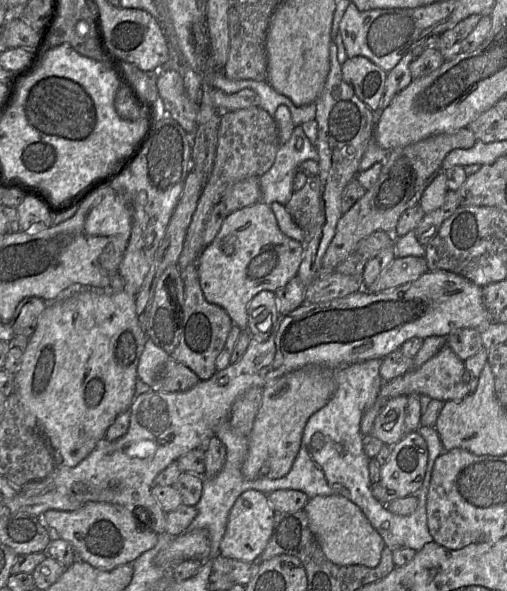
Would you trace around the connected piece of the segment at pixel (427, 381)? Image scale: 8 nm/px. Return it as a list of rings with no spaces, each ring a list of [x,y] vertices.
[[[445,346],[419,368],[411,369],[399,377],[383,382],[379,396],[380,399],[387,401],[400,395],[417,394],[446,402],[466,397],[469,394],[467,386],[468,377],[464,362],[449,347]]]

